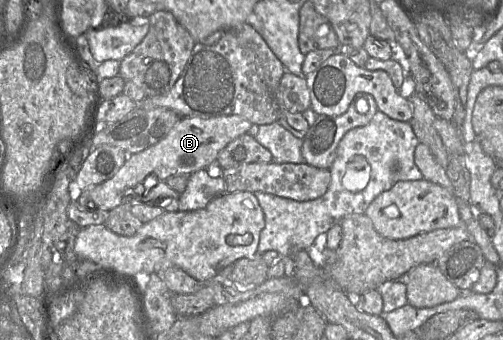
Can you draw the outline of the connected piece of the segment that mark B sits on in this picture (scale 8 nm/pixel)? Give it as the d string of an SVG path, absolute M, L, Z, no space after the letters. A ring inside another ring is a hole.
M238 115L211 118L181 117L163 139L139 153L128 155L124 165L112 178L76 194L76 201L87 211L111 211L136 198L134 187L138 183L144 183L151 174L156 175L160 181L165 181L174 175L191 175L206 169L228 143L248 133L251 126L250 121Z

